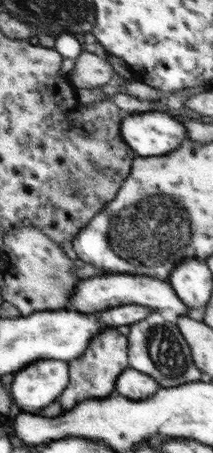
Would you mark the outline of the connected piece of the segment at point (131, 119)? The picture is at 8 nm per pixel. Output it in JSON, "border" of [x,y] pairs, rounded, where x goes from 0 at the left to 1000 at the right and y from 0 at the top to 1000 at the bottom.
{"border":[[[709,245],[601,252],[568,269],[568,296],[653,347],[751,347],[836,329],[869,311],[869,283],[793,249]]]}

